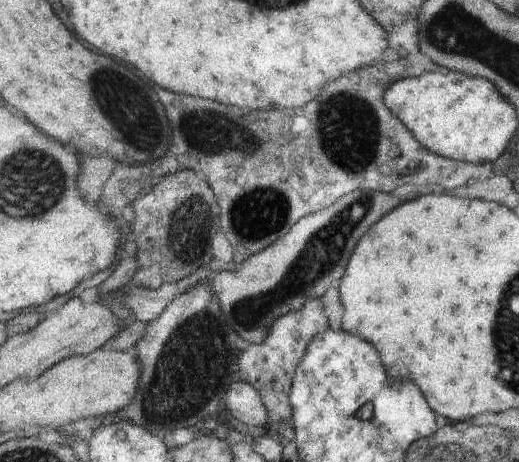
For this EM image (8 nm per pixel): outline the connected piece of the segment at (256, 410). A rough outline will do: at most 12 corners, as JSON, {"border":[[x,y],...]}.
{"border":[[245,379],[224,407],[241,423],[269,426],[261,393]]}

